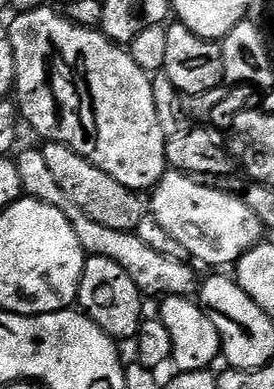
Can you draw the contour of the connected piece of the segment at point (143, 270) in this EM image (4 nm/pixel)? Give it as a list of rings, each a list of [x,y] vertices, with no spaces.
[[[41,149],[21,150],[17,151],[16,161],[23,185],[23,195],[64,212],[68,224],[72,224],[72,232],[76,232],[76,240],[80,240],[87,255],[116,260],[116,264],[120,264],[120,268],[124,268],[124,272],[132,276],[132,284],[136,284],[136,288],[142,291],[143,295],[190,296],[195,293],[200,278],[194,275],[189,261],[181,262],[172,256],[160,256],[160,252],[148,248],[148,244],[144,244],[144,240],[140,240],[136,232],[116,232],[116,228],[104,228],[104,224],[96,224],[96,220],[91,220],[82,209],[72,204],[72,200],[68,200],[68,196],[64,196],[64,191],[56,184],[56,179],[44,161]]]

